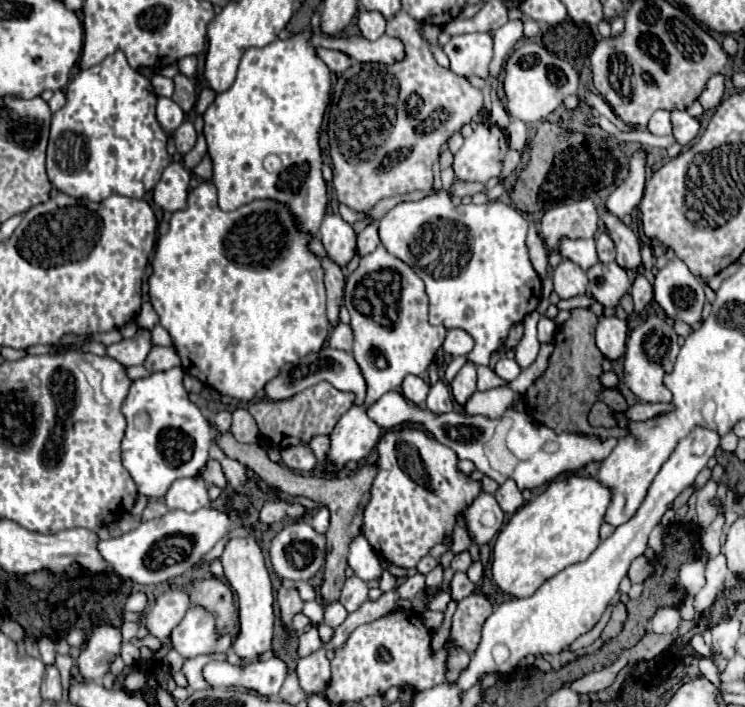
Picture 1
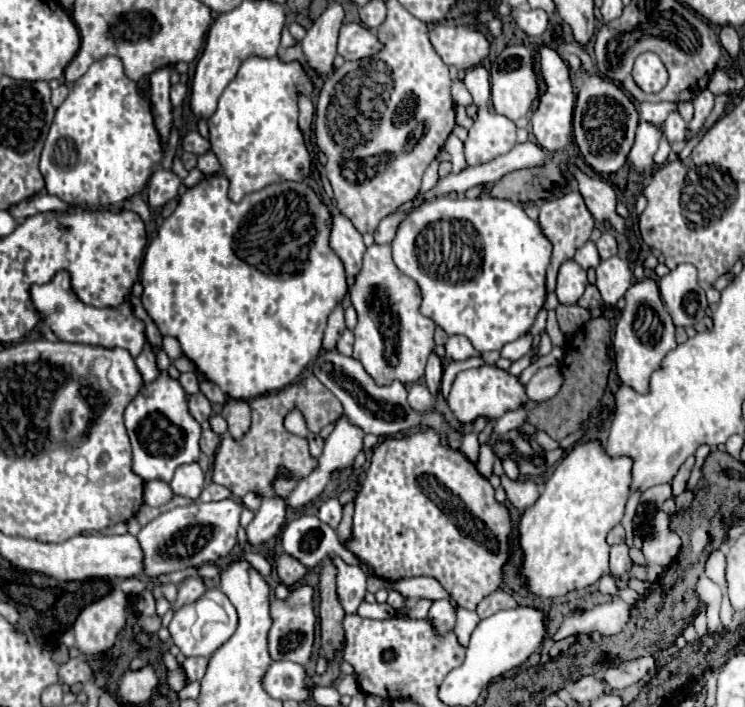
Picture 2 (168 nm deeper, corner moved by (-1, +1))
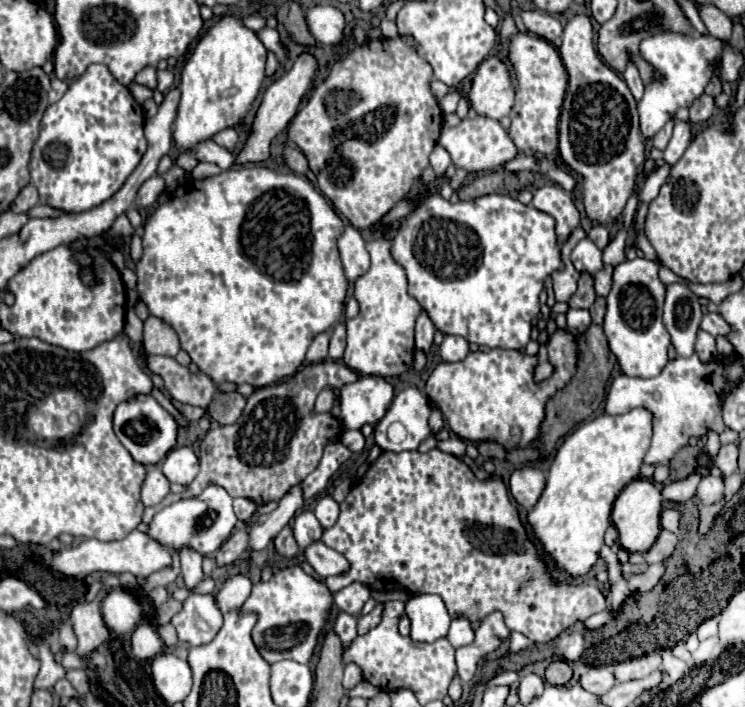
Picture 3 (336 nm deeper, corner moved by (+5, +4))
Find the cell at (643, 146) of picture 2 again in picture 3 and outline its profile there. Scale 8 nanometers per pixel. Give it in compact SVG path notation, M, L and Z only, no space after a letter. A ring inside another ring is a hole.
M662 30L640 42L640 58L648 62L654 72L654 80L646 84L644 96L638 102L640 130L644 138L652 138L660 128L664 128L668 120L676 116L680 106L688 108L696 98L704 94L710 78L716 76L724 44L724 40L710 34L678 34L672 30Z

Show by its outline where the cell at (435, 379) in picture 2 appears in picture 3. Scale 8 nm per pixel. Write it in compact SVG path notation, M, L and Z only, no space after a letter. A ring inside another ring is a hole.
M422 310L418 320L416 320L416 348L428 352L430 346L432 346L434 332L436 332L436 328L434 328L430 316L426 314L426 310Z

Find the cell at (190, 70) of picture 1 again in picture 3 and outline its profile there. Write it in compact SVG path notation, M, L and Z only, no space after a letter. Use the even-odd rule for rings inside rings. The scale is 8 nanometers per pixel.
M158 70L156 78L158 78L158 90L160 92L168 92L168 88L172 88L176 82L176 78L170 70Z

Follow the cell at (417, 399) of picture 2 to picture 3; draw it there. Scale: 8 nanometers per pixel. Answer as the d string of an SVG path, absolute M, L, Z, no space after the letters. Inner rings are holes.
M406 388L394 396L388 412L384 418L374 426L374 440L382 450L388 452L402 452L402 450L416 450L422 440L426 440L432 430L428 424L430 418L430 400L418 388ZM392 422L400 422L406 428L406 440L400 444L392 444L386 438L388 426Z

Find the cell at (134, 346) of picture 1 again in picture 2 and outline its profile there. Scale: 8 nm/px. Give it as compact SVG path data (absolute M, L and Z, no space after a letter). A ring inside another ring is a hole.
M60 271L50 283L34 285L32 287L34 307L44 315L44 325L48 325L60 341L68 343L84 343L104 349L126 349L132 357L138 357L146 345L146 325L144 321L136 319L132 313L130 303L124 303L118 309L96 309L84 305L72 291L70 291L70 275Z

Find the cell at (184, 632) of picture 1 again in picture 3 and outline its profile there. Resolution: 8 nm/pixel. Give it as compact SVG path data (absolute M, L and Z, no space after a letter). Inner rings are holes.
M192 594L184 600L182 612L172 618L172 626L178 632L178 640L186 646L208 644L222 628L222 614L212 594Z

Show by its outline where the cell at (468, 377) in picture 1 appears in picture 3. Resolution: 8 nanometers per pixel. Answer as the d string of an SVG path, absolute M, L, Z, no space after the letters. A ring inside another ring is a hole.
M556 328L548 340L548 360L554 366L550 378L534 382L534 368L538 356L528 356L518 350L470 352L460 362L438 364L428 382L426 394L430 402L442 412L444 420L466 442L498 442L506 452L528 448L540 438L540 424L544 420L546 402L570 384L576 374L578 346L568 330Z

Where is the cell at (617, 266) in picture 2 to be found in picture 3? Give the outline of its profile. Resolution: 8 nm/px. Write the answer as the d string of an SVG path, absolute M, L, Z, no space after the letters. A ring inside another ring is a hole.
M604 266L600 272L596 272L594 288L596 288L596 296L608 296L612 288L612 266Z

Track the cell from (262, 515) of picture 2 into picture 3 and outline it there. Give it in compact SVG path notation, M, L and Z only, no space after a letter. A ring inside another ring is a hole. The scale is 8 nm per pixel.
M236 530L236 532L218 548L216 558L214 558L216 566L222 568L222 566L232 564L240 554L244 554L246 546L248 546L248 532L246 532L246 530Z

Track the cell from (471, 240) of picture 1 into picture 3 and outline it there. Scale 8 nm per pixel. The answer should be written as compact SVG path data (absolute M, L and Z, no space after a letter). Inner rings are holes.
M432 194L400 224L392 240L392 256L406 270L410 296L432 316L438 330L462 336L478 346L504 350L518 350L528 344L532 322L540 312L538 294L544 288L544 278L562 266L554 218L504 194L488 194L456 204Z

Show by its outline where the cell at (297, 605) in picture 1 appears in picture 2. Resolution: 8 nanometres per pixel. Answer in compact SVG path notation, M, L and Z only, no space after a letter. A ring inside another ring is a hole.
M280 551L280 559L276 563L276 569L278 569L282 585L286 585L286 587L292 587L292 585L300 583L302 577L306 575L306 569L300 563L294 563L294 559L290 559L282 551Z

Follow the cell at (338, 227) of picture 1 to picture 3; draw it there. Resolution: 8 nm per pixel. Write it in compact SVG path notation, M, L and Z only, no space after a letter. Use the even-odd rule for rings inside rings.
M346 226L344 234L338 240L338 250L348 282L354 282L370 268L370 256L364 248L364 240L354 226Z

